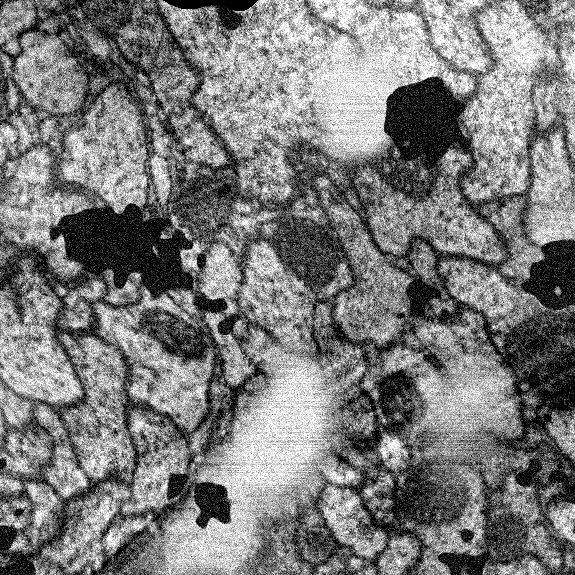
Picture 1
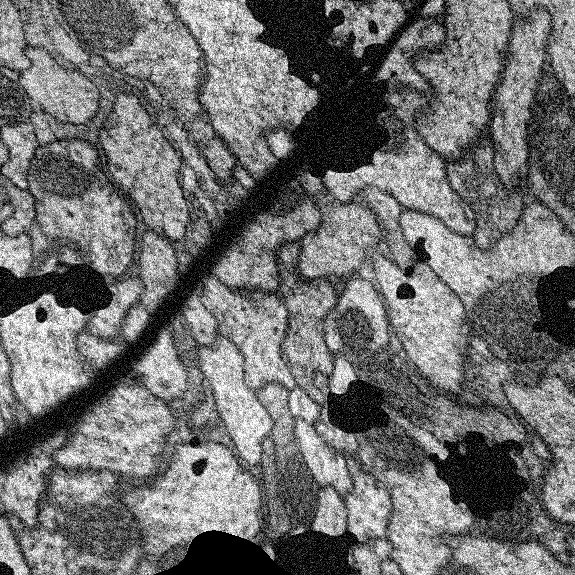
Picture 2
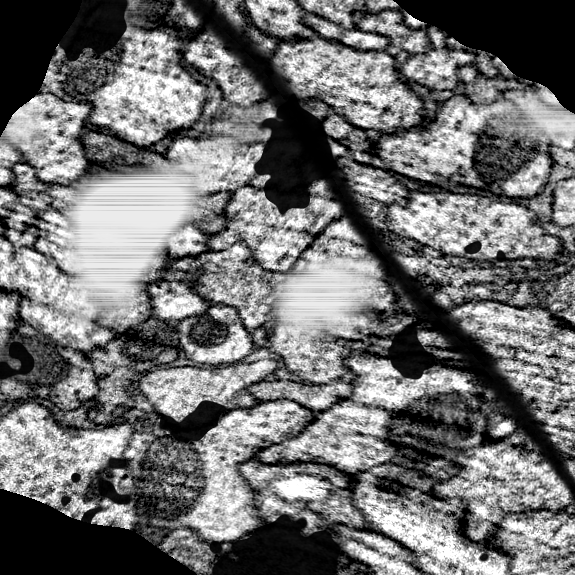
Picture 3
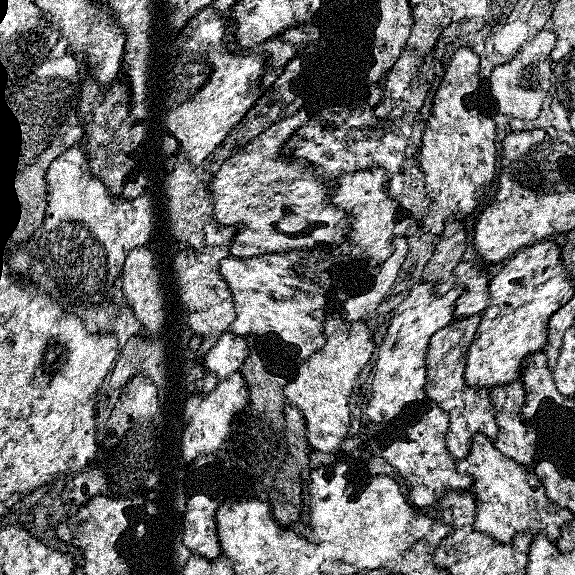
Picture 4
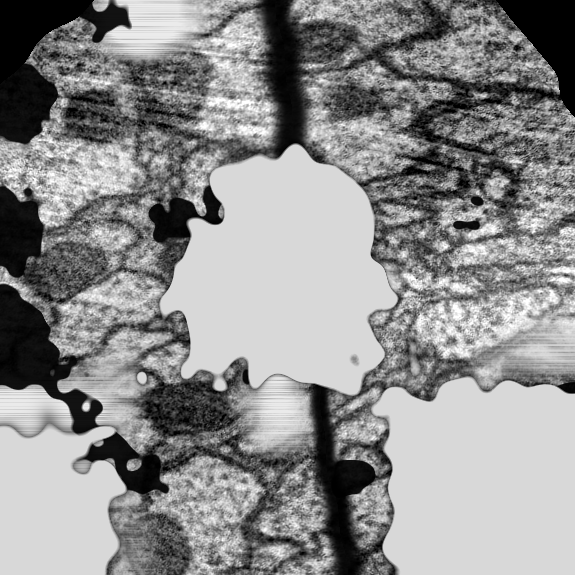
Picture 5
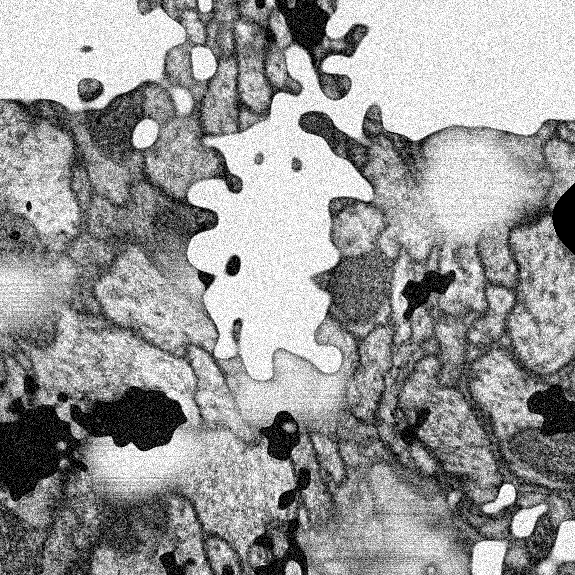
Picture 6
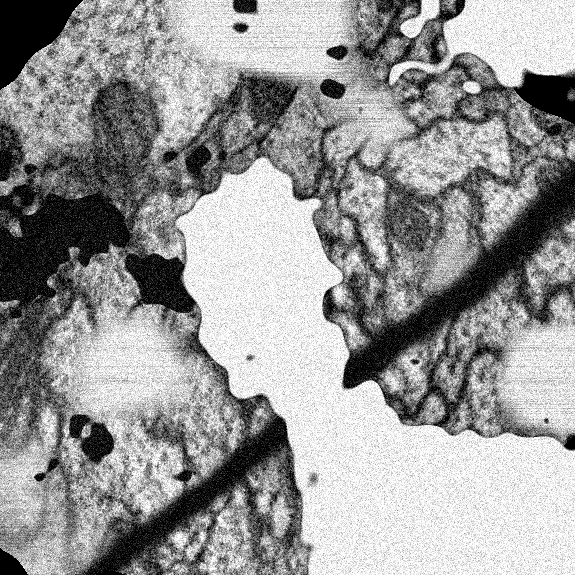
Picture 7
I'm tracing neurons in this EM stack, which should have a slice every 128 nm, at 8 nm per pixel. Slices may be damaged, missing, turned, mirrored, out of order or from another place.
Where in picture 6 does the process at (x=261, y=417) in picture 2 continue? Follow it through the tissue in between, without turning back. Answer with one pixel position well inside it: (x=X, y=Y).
(x=407, y=206)

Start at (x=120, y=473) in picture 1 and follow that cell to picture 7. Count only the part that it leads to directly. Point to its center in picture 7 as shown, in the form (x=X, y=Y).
(x=500, y=317)

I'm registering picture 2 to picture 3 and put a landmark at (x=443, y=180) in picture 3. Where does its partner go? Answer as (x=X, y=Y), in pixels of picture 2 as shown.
(x=118, y=203)

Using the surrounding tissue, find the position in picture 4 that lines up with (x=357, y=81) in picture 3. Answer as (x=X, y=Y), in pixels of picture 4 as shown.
(x=526, y=309)

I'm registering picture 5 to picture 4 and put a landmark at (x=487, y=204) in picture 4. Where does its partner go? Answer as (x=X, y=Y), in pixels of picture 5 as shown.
(x=459, y=367)

